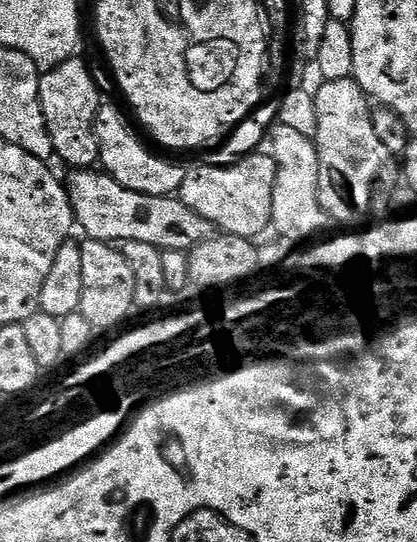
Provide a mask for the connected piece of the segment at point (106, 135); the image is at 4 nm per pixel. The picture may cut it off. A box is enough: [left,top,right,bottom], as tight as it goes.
[95,103,184,196]

